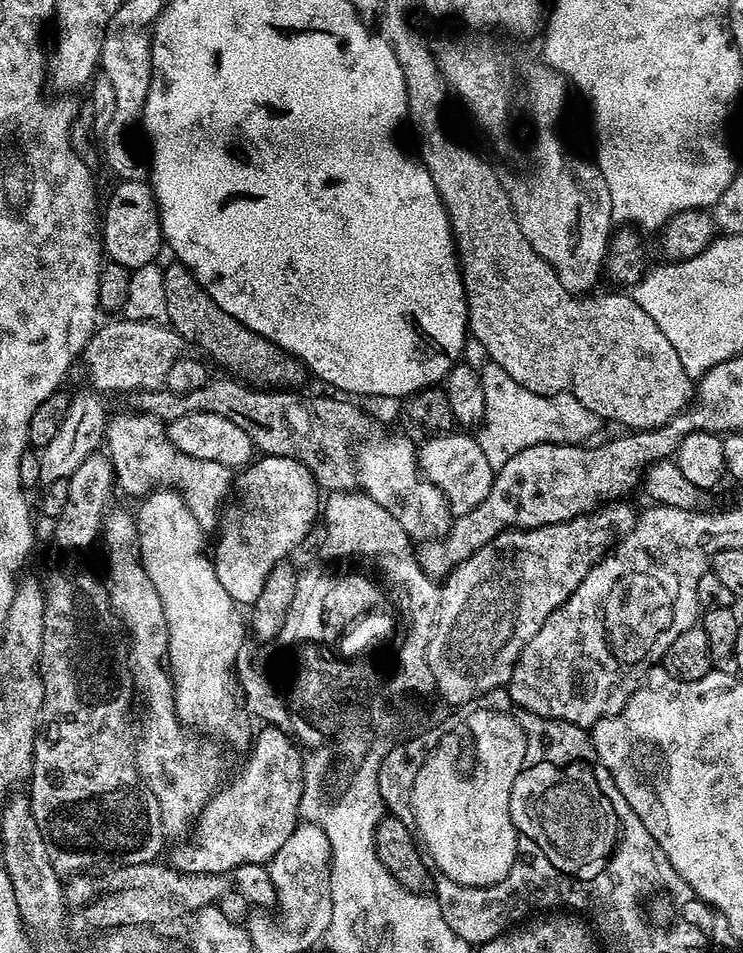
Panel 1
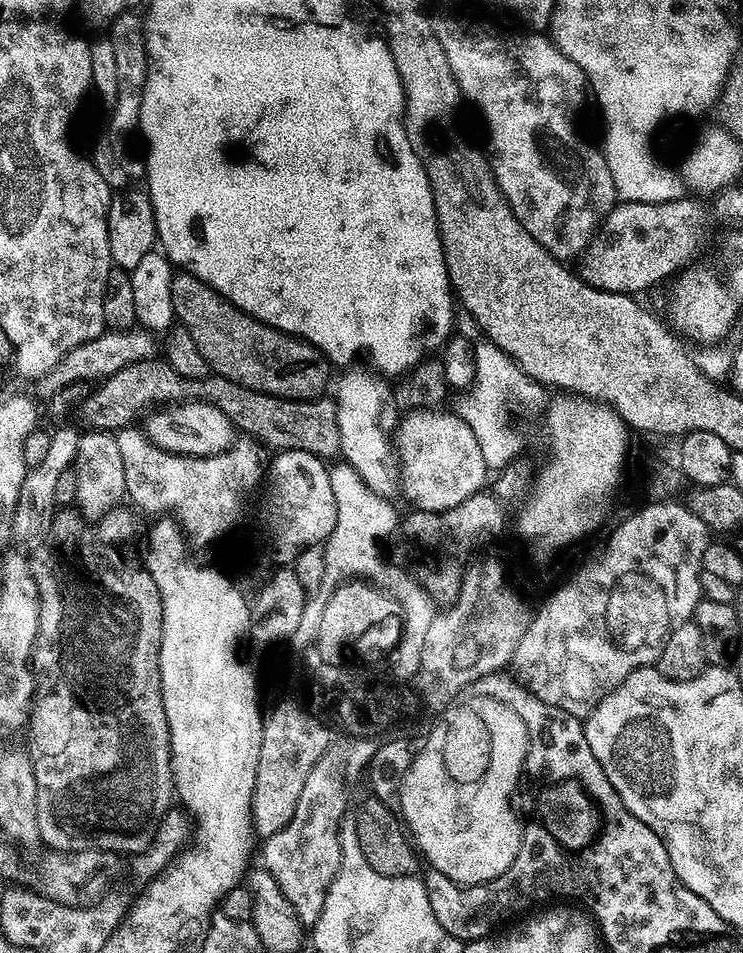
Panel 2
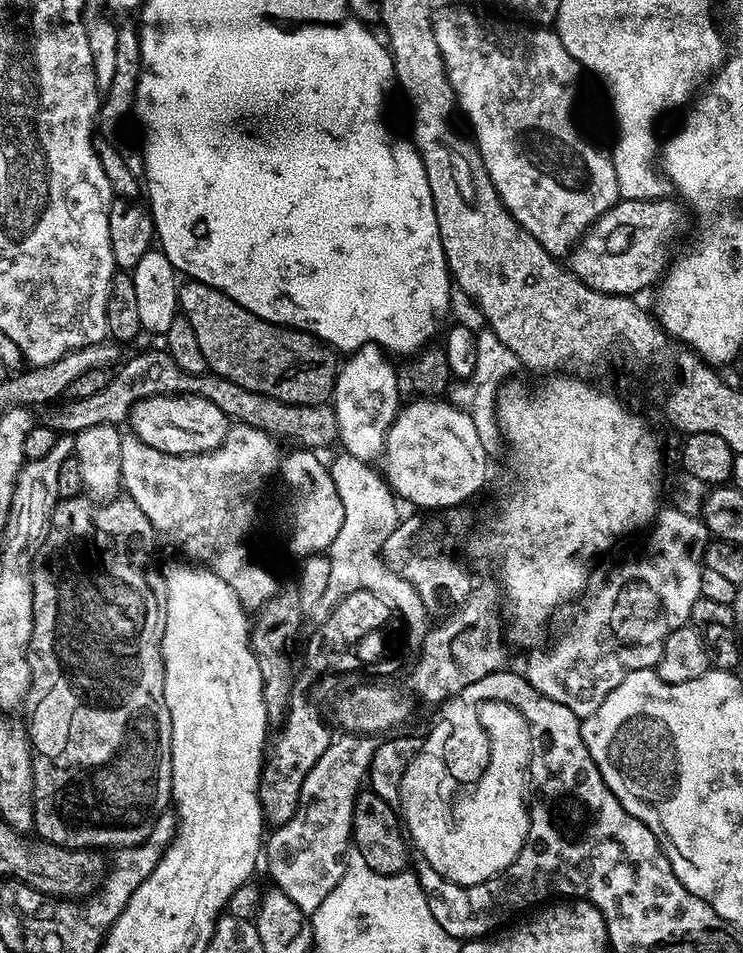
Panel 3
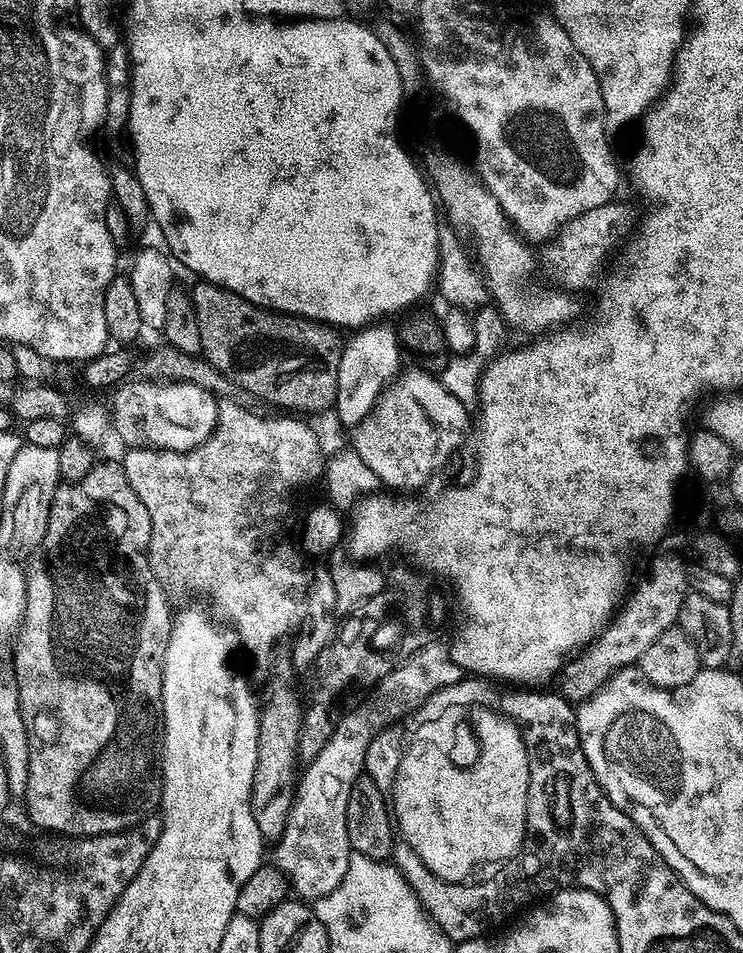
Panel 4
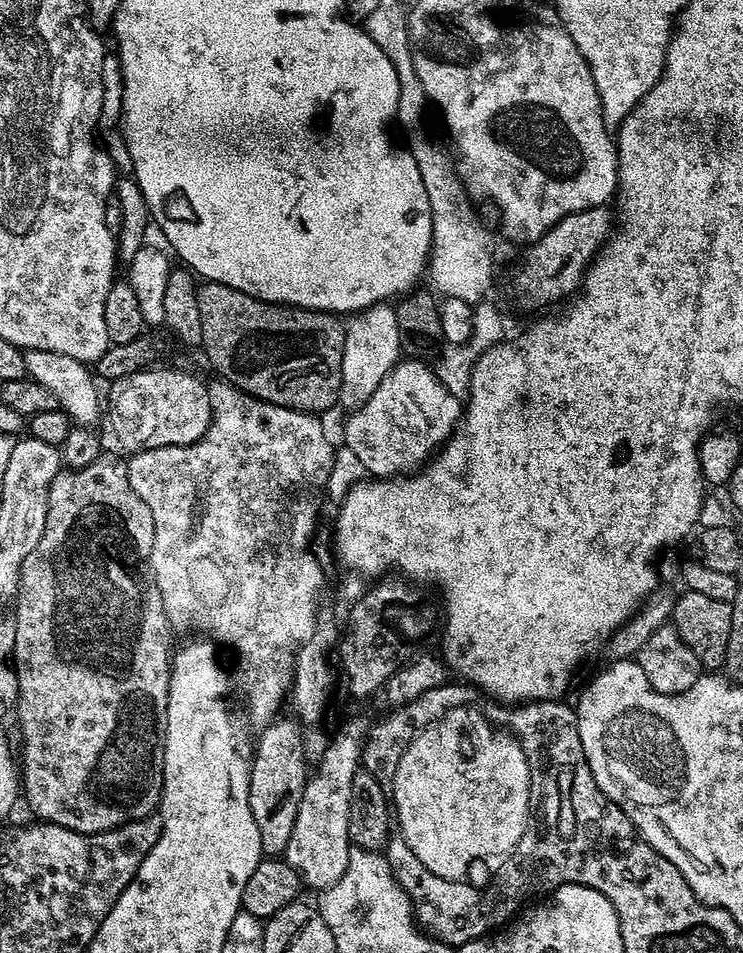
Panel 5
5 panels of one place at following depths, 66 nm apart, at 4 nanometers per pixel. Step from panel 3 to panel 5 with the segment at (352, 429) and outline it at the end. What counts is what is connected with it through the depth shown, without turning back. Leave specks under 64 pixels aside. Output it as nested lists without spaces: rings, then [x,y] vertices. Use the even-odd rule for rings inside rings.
[[[377,302],[347,321],[342,350],[342,382],[340,383],[339,407],[355,410],[363,406],[378,390],[378,382],[390,374],[392,367],[401,359],[400,331],[396,321],[396,309],[384,302]]]

